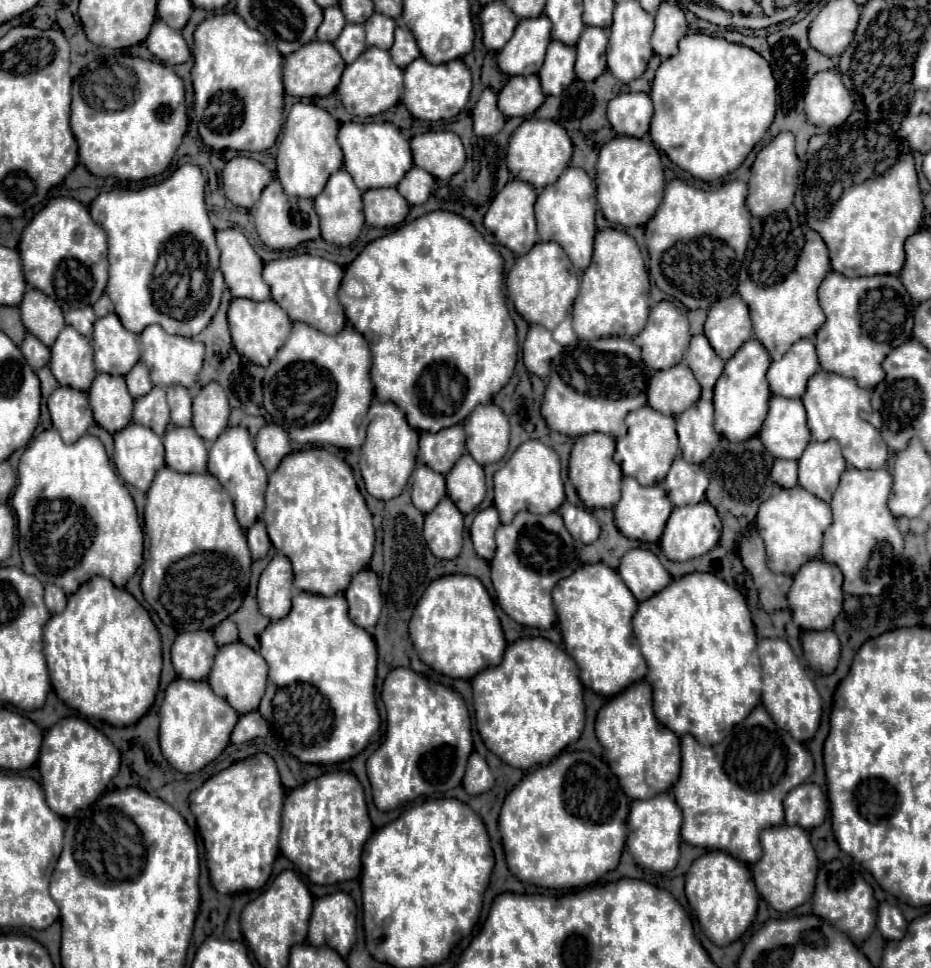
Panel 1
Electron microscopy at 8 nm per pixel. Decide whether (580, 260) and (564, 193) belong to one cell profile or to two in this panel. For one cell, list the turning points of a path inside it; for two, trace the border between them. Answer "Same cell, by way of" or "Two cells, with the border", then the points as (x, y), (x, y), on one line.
Same cell, by way of (579, 260), (577, 247)

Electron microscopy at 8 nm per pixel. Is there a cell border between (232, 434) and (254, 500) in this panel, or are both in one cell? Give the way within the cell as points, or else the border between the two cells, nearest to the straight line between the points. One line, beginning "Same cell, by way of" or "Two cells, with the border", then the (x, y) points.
Same cell, by way of (241, 454), (243, 475)

